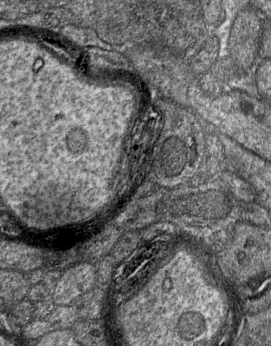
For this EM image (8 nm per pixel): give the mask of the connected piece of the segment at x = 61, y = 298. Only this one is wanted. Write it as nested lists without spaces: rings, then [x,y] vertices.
[[[81,260],[62,271],[51,291],[55,305],[70,305],[77,297],[97,285],[96,262]]]

